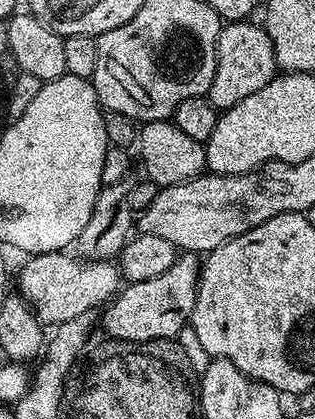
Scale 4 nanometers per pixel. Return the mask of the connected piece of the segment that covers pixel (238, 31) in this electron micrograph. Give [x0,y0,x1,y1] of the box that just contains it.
[206,20,278,112]

